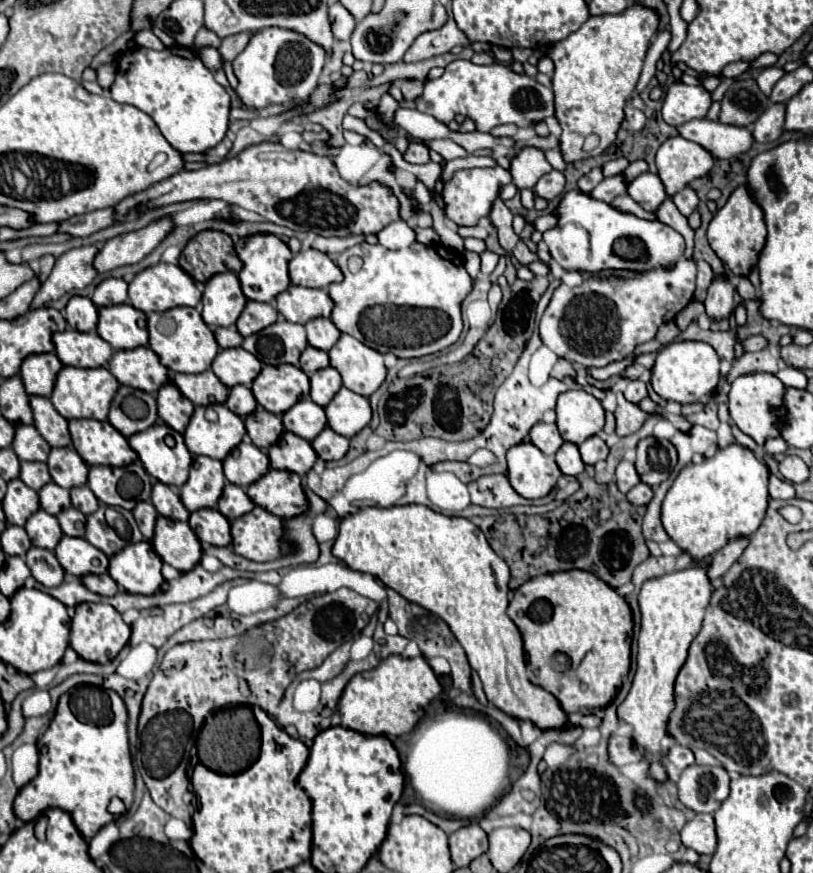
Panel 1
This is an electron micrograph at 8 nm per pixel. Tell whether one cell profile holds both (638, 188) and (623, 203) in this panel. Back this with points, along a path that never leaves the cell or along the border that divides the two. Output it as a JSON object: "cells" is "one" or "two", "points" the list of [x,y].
{"cells":"two","points":[[626,193],[629,194],[637,203],[639,203],[639,205],[641,205],[641,207],[643,207],[645,211],[654,212]]}

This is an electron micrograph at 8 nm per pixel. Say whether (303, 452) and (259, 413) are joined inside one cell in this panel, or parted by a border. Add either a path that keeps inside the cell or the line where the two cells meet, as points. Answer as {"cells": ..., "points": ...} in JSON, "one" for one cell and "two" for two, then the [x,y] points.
{"cells":"two","points":[[267,453],[268,450],[272,446],[275,446],[276,442],[278,442],[279,437],[281,437],[281,435],[284,433],[284,430]]}

